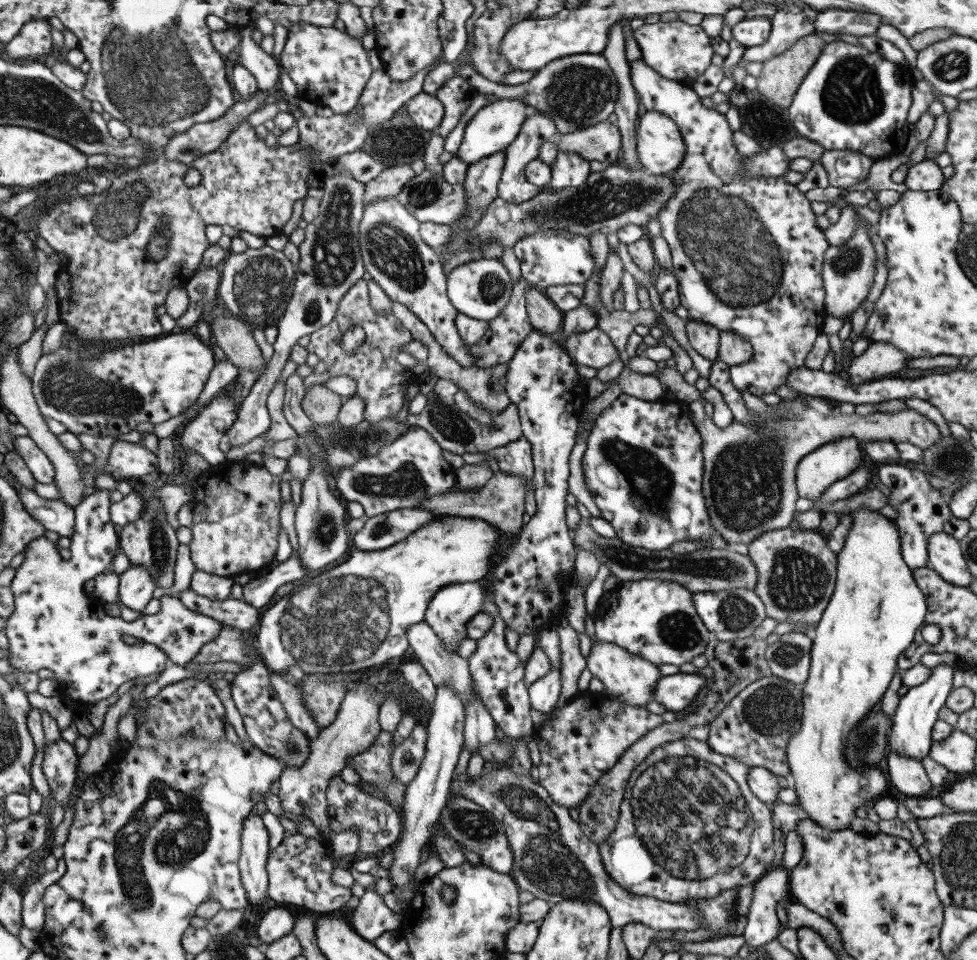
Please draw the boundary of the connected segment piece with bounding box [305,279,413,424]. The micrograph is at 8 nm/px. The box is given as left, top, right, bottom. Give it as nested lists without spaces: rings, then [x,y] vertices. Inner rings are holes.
[[[356,280],[339,299],[333,318],[315,329],[309,335],[307,352],[317,355],[330,376],[352,376],[355,381],[355,393],[365,403],[363,416],[369,423],[376,423],[385,417],[394,417],[402,405],[402,390],[413,382],[411,370],[401,367],[395,357],[406,342],[412,340],[411,334],[400,325],[399,320],[389,312],[378,312],[369,306],[368,286],[362,280]],[[348,326],[360,326],[365,333],[364,341],[351,352],[340,347],[340,336]]]

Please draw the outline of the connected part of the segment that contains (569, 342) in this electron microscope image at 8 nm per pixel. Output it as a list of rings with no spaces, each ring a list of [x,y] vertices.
[[[596,326],[583,332],[571,333],[564,340],[562,348],[563,353],[568,354],[576,365],[595,370],[619,360],[607,334]]]

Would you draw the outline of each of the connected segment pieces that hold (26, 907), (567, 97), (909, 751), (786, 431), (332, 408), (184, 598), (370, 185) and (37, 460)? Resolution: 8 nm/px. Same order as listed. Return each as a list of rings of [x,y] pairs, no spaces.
[[[63,858],[56,860],[56,868],[53,871],[41,875],[35,883],[29,885],[22,893],[20,908],[20,921],[29,930],[39,930],[44,926],[44,901],[42,894],[46,886],[53,884],[65,872]]]
[[[601,53],[573,54],[557,58],[536,71],[529,81],[516,86],[499,86],[483,79],[471,64],[459,67],[456,74],[469,82],[476,92],[497,98],[521,99],[529,111],[541,112],[543,116],[553,120],[556,132],[561,134],[573,133],[575,130],[605,121],[613,113],[617,99],[617,81]]]
[[[939,663],[931,670],[931,674],[925,682],[909,688],[903,696],[899,697],[895,715],[890,720],[890,731],[887,733],[888,751],[915,760],[921,760],[928,754],[933,724],[938,719],[938,712],[944,706],[945,700],[951,692],[951,677],[954,672],[945,663]]]
[[[741,391],[744,405],[754,414],[756,426],[746,426],[744,422],[734,420],[729,426],[719,429],[713,424],[712,418],[703,413],[703,402],[690,401],[687,405],[690,409],[690,416],[697,432],[701,435],[701,452],[704,460],[704,473],[701,479],[701,492],[704,496],[705,506],[708,508],[708,515],[712,527],[731,546],[741,542],[748,545],[759,533],[787,527],[792,522],[795,512],[795,500],[798,498],[794,474],[797,463],[802,456],[813,452],[822,444],[835,440],[837,437],[852,436],[858,441],[871,442],[872,440],[889,441],[892,443],[909,442],[917,448],[926,449],[934,445],[940,437],[939,430],[933,421],[927,419],[919,412],[905,407],[896,413],[879,412],[873,410],[865,416],[851,413],[845,415],[836,410],[827,416],[819,414],[816,410],[806,406],[800,414],[776,414],[772,406],[766,405],[753,393]]]
[[[321,383],[304,388],[301,404],[307,418],[316,425],[332,423],[342,405],[341,396]]]
[[[188,587],[185,592],[178,594],[178,600],[189,612],[197,612],[201,616],[207,616],[219,624],[233,627],[237,631],[249,630],[254,632],[259,624],[258,610],[253,606],[227,598],[225,600],[209,600],[190,590]]]
[[[409,165],[384,168],[373,180],[364,184],[362,206],[375,199],[386,199],[401,192],[402,186],[414,177]]]
[[[27,435],[14,440],[14,452],[18,454],[30,470],[34,481],[49,484],[54,479],[54,468],[45,453]]]

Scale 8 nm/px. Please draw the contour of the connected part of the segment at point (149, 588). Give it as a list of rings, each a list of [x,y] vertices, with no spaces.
[[[139,565],[129,566],[117,578],[119,603],[131,611],[142,611],[152,599],[153,590],[159,588],[155,585],[155,580],[149,577],[149,572],[145,571],[145,567],[139,567]]]

